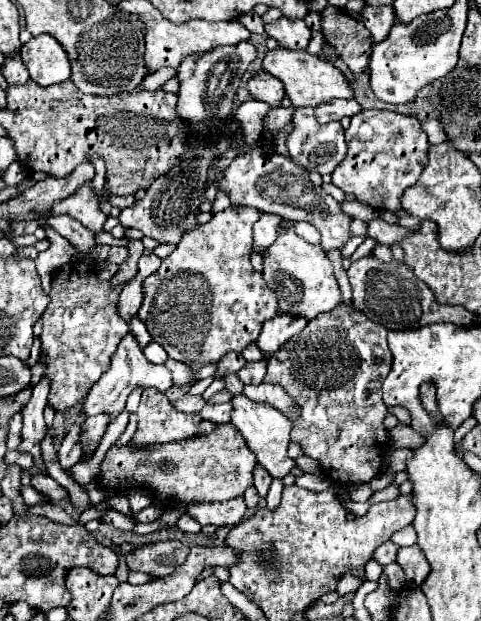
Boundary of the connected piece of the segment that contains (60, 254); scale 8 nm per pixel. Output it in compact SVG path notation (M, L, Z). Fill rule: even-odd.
M46 229L46 233L50 239L50 246L46 251L38 254L35 265L41 278L42 289L48 293L52 282L50 274L61 266L71 263L74 260L71 258L75 257L77 251L67 239L52 229Z

